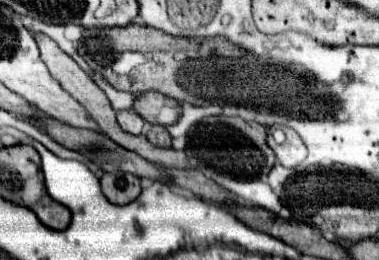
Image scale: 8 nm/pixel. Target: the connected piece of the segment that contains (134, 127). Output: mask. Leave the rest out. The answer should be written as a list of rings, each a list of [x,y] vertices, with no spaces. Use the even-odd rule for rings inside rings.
[[[123,110],[123,112],[117,112],[117,122],[119,122],[119,126],[121,126],[125,132],[129,132],[129,134],[141,134],[145,120],[143,120],[139,114],[135,114],[135,112],[127,112],[127,110]],[[123,112],[125,112],[125,116],[119,116],[119,114],[123,114]]]

